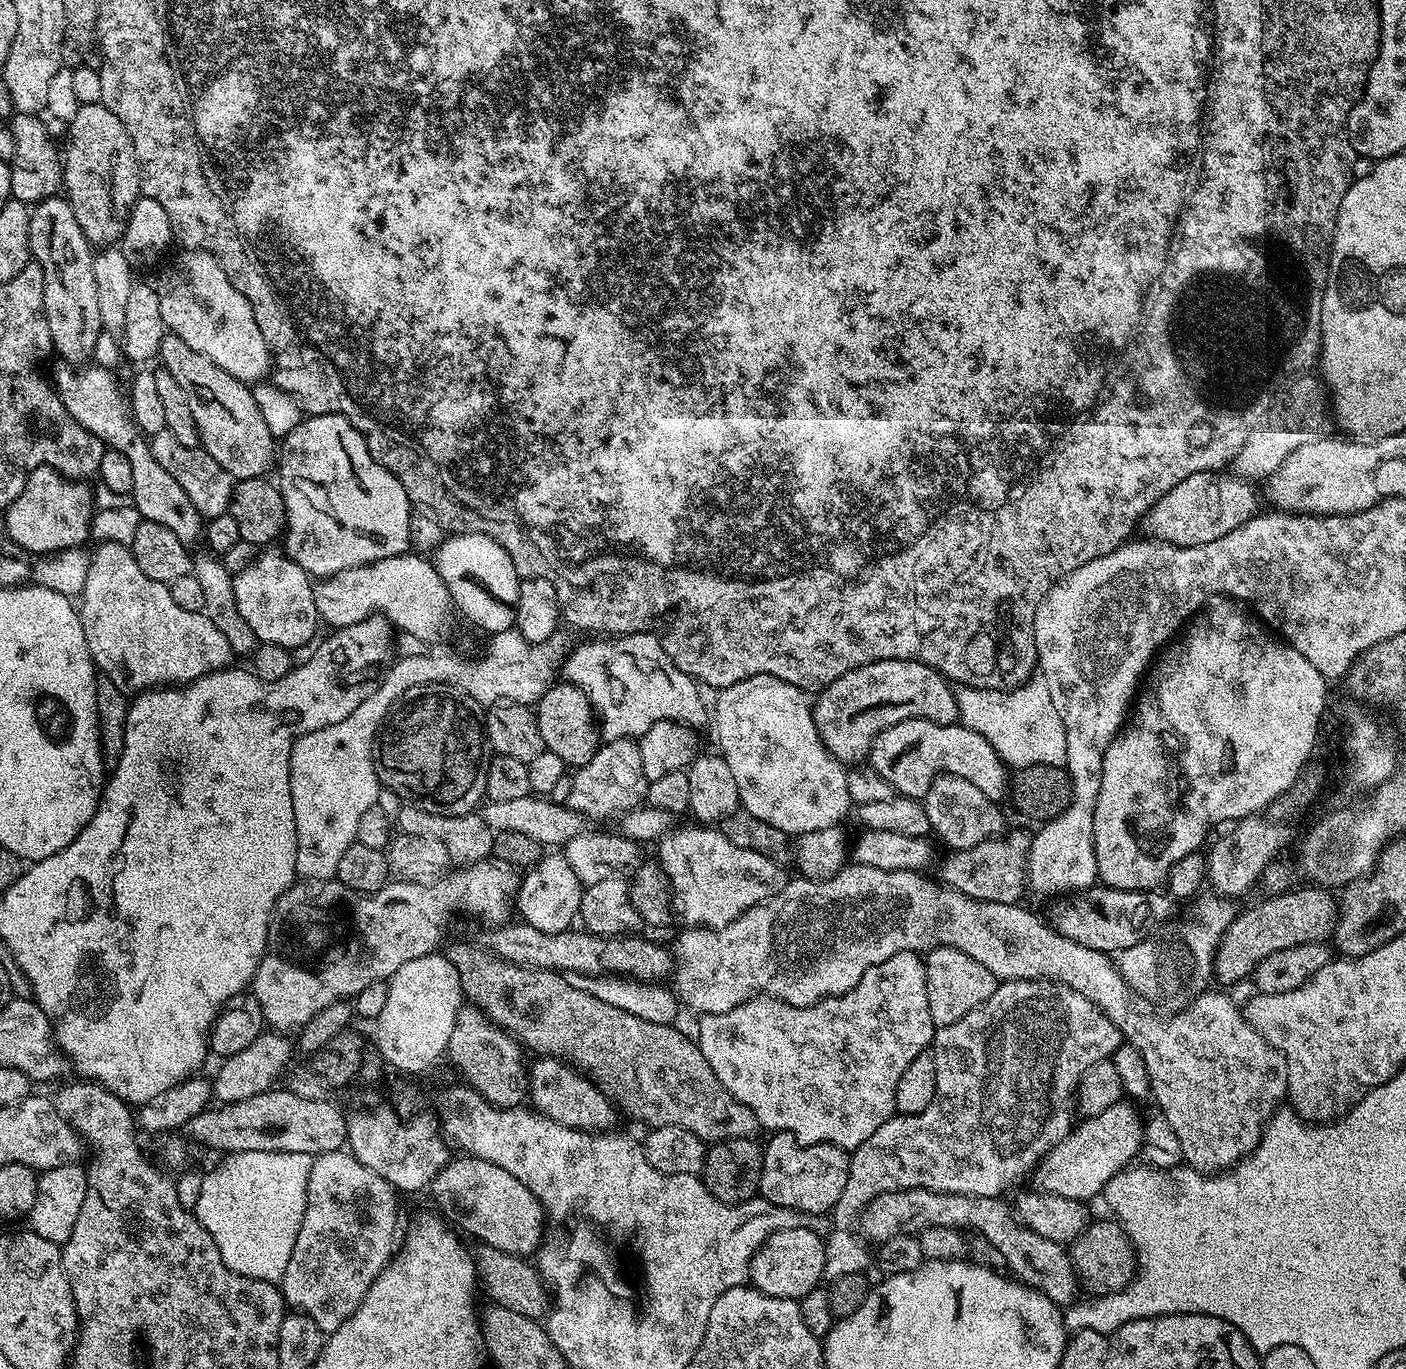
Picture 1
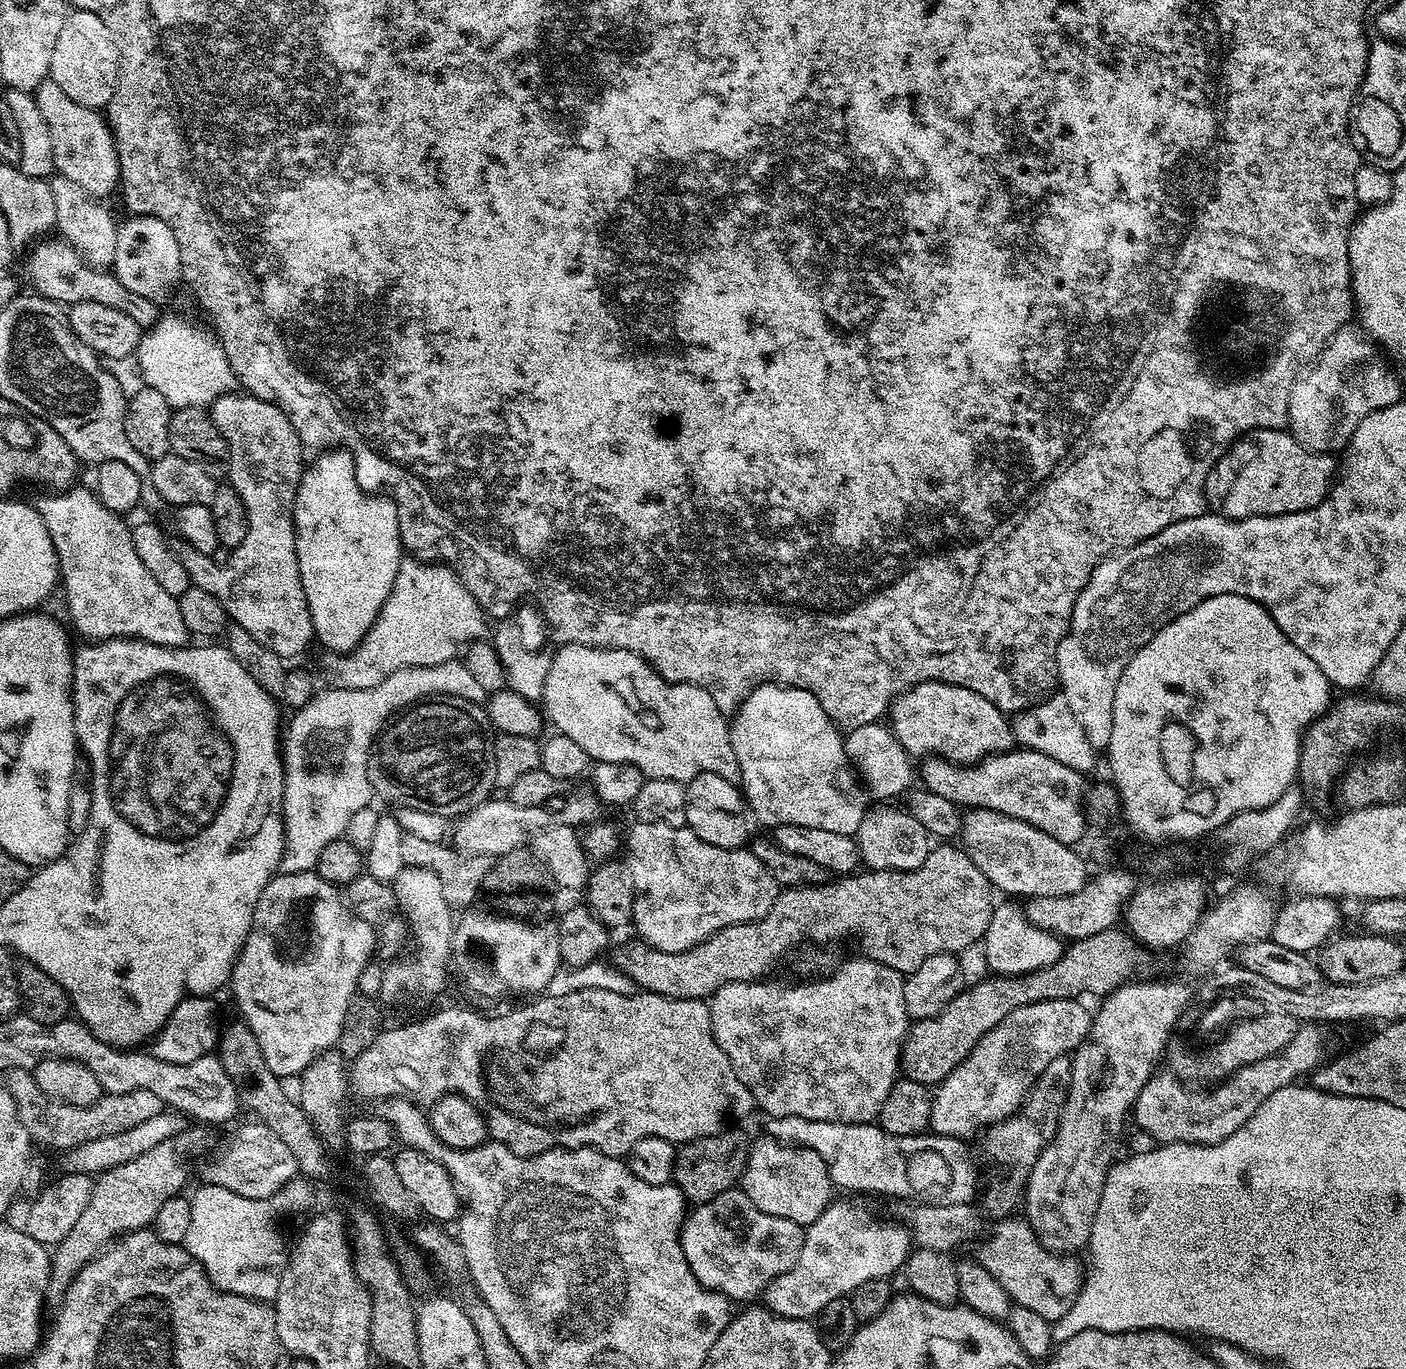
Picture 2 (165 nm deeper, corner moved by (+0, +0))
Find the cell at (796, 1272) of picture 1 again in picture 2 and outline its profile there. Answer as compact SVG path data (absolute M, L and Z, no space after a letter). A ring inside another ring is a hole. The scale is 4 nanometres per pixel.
M739 1187L726 1190L722 1194L718 1194L718 1198L714 1198L705 1204L697 1204L687 1213L686 1219L680 1229L680 1249L686 1258L686 1262L690 1266L690 1270L694 1274L694 1278L698 1278L698 1282L702 1282L702 1286L712 1289L716 1292L721 1292L727 1296L729 1301L736 1302L736 1300L748 1300L744 1302L752 1302L752 1300L761 1295L764 1289L767 1288L770 1282L774 1282L774 1278L778 1278L782 1274L786 1274L786 1270L790 1270L794 1266L794 1262L798 1258L798 1254L802 1250L802 1242L804 1241L805 1229L800 1225L795 1224L788 1218L775 1217L772 1214L763 1213L758 1210L748 1200L747 1194Z

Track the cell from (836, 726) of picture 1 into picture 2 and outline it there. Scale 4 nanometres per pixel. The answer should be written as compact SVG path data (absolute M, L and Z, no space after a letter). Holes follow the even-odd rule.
M927 680L906 689L901 696L892 701L891 716L891 732L905 750L916 758L932 755L958 765L973 765L987 756L1007 752L1014 744L1009 717L998 706L994 706L990 698L982 698L982 694L966 690L966 686L943 684L941 680Z

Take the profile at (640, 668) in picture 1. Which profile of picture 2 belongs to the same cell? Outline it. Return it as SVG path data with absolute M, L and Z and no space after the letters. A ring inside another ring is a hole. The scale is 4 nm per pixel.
M588 644L557 647L550 674L546 674L542 708L551 727L553 724L557 733L580 744L589 761L633 764L649 780L687 782L703 772L713 772L730 781L739 777L740 767L734 758L729 721L708 691L696 684L673 684L663 680L643 656L630 650L591 648Z

